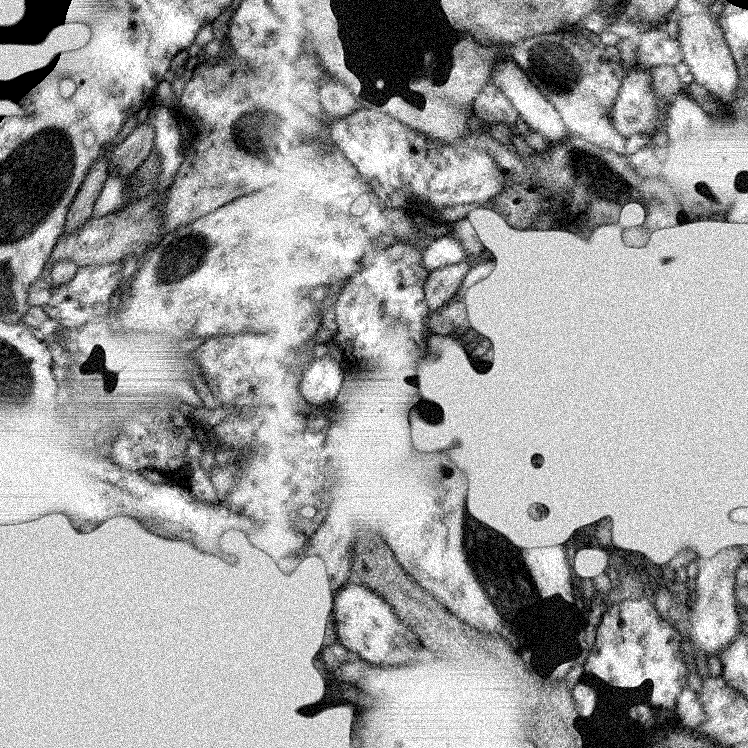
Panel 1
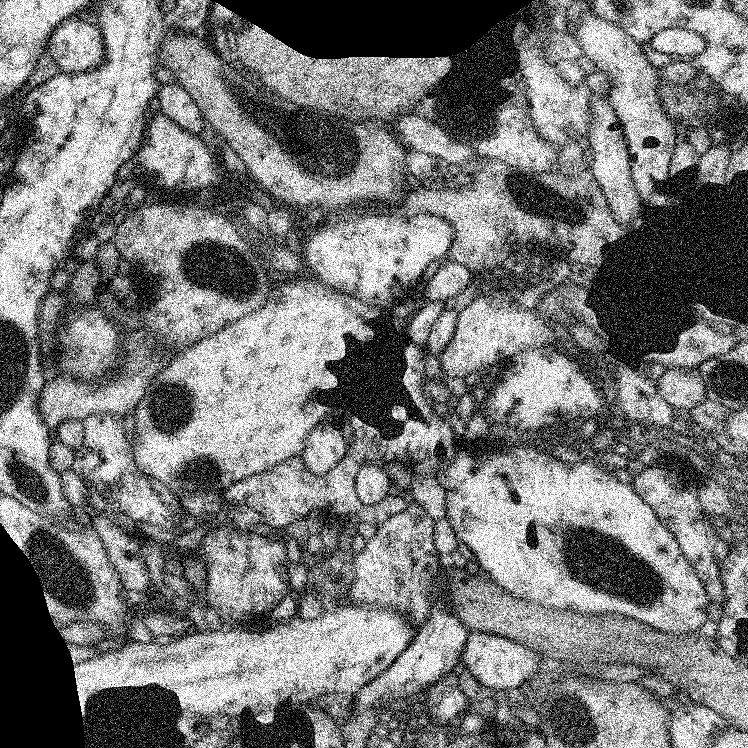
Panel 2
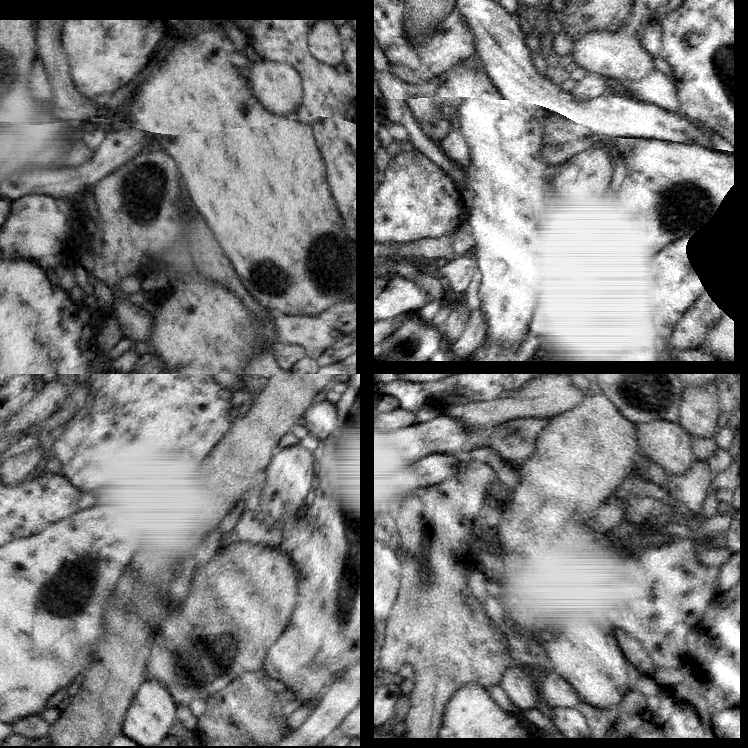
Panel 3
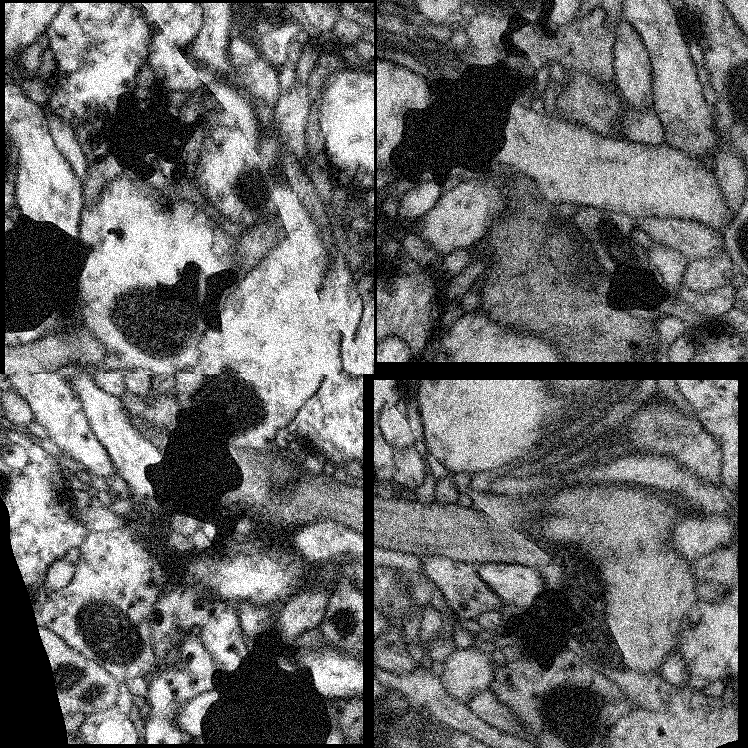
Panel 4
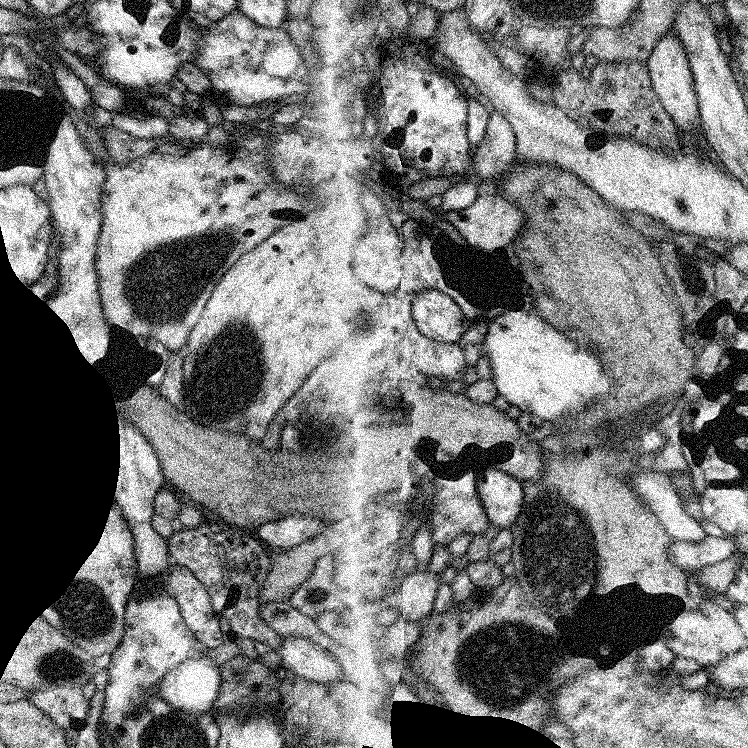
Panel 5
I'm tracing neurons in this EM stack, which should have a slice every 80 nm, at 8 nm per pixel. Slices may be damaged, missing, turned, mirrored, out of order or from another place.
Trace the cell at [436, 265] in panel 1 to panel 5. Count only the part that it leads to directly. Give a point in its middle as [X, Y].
[460, 196]

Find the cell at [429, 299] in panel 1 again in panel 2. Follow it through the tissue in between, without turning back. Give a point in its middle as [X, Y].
[443, 331]

